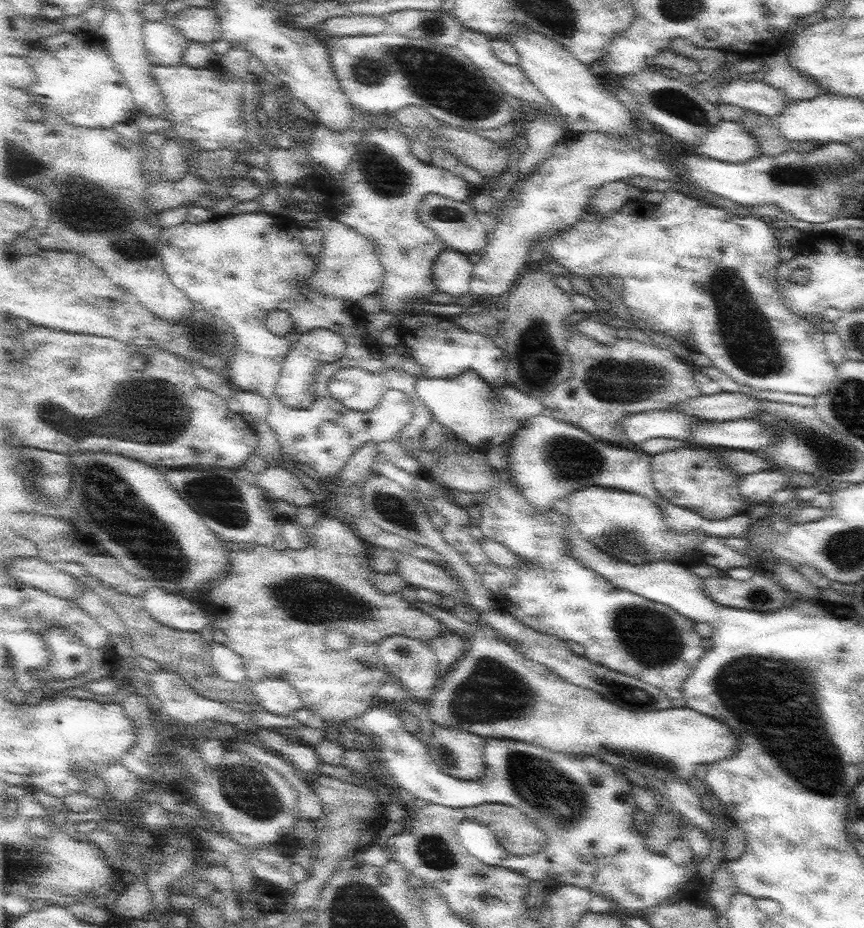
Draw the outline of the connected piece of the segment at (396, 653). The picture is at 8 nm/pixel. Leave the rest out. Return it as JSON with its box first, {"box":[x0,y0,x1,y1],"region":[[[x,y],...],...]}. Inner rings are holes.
{"box":[379,635,441,700],"region":[[[394,635],[382,641],[379,655],[388,668],[388,672],[395,676],[403,689],[415,700],[430,700],[438,688],[441,676],[439,675],[438,656],[429,642],[420,642],[415,638]]]}

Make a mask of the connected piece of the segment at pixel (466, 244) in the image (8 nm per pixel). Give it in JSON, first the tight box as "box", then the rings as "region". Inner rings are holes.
{"box":[418,194,488,253],"region":[[[427,194],[419,204],[418,214],[425,225],[428,225],[445,242],[446,248],[452,248],[461,253],[483,253],[488,244],[488,232],[486,226],[480,222],[477,212],[474,210],[472,197],[464,202],[458,202],[453,198],[442,194]]]}

